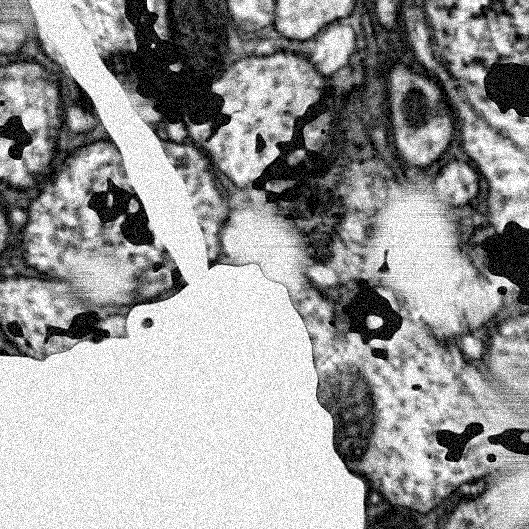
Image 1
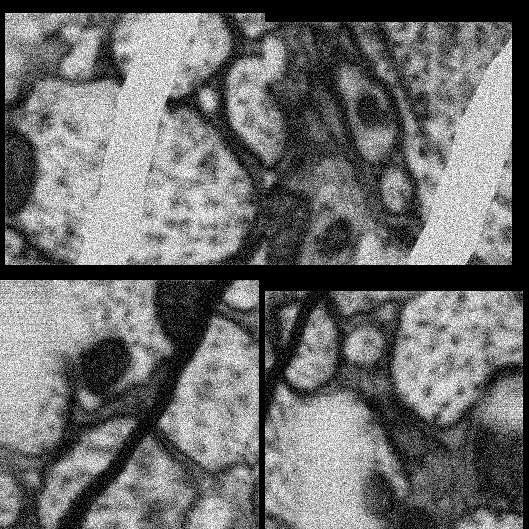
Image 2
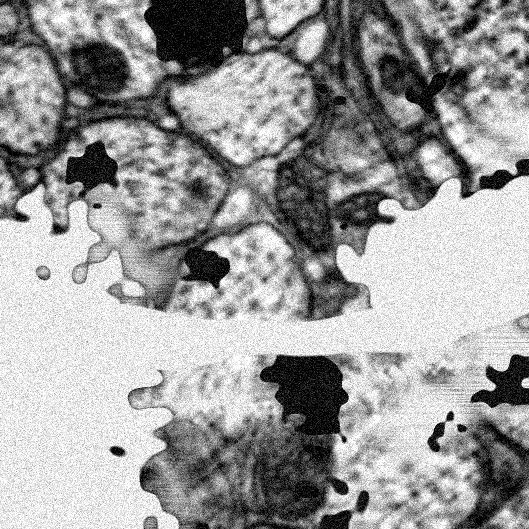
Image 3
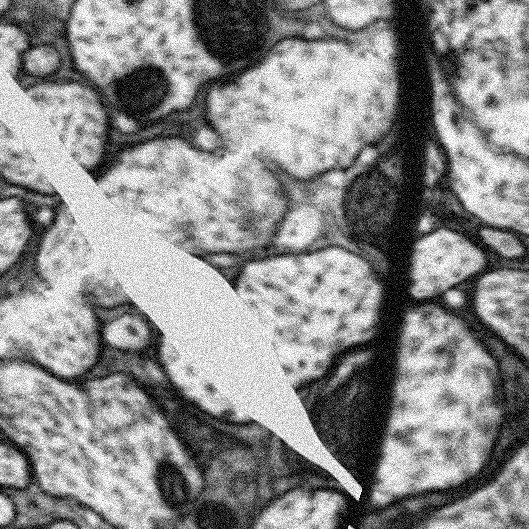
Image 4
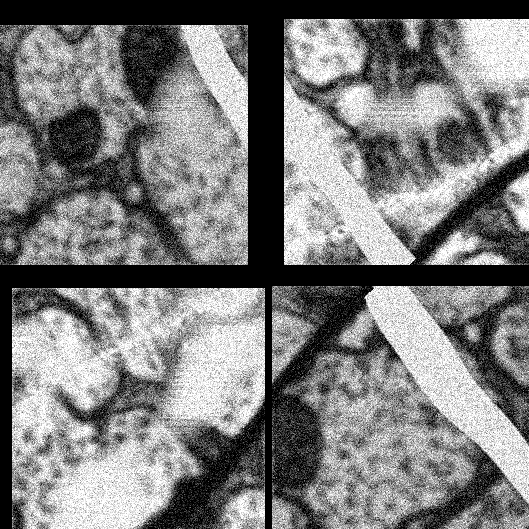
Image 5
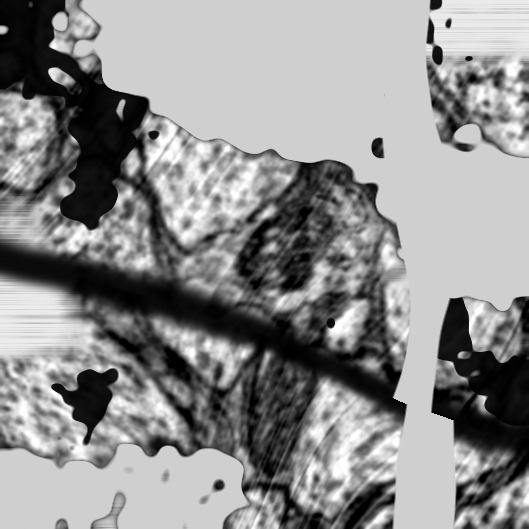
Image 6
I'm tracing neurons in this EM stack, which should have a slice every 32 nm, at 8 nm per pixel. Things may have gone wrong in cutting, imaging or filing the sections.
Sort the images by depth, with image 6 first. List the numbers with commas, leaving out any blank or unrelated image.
6, 1, 2, 4, 5, 3

